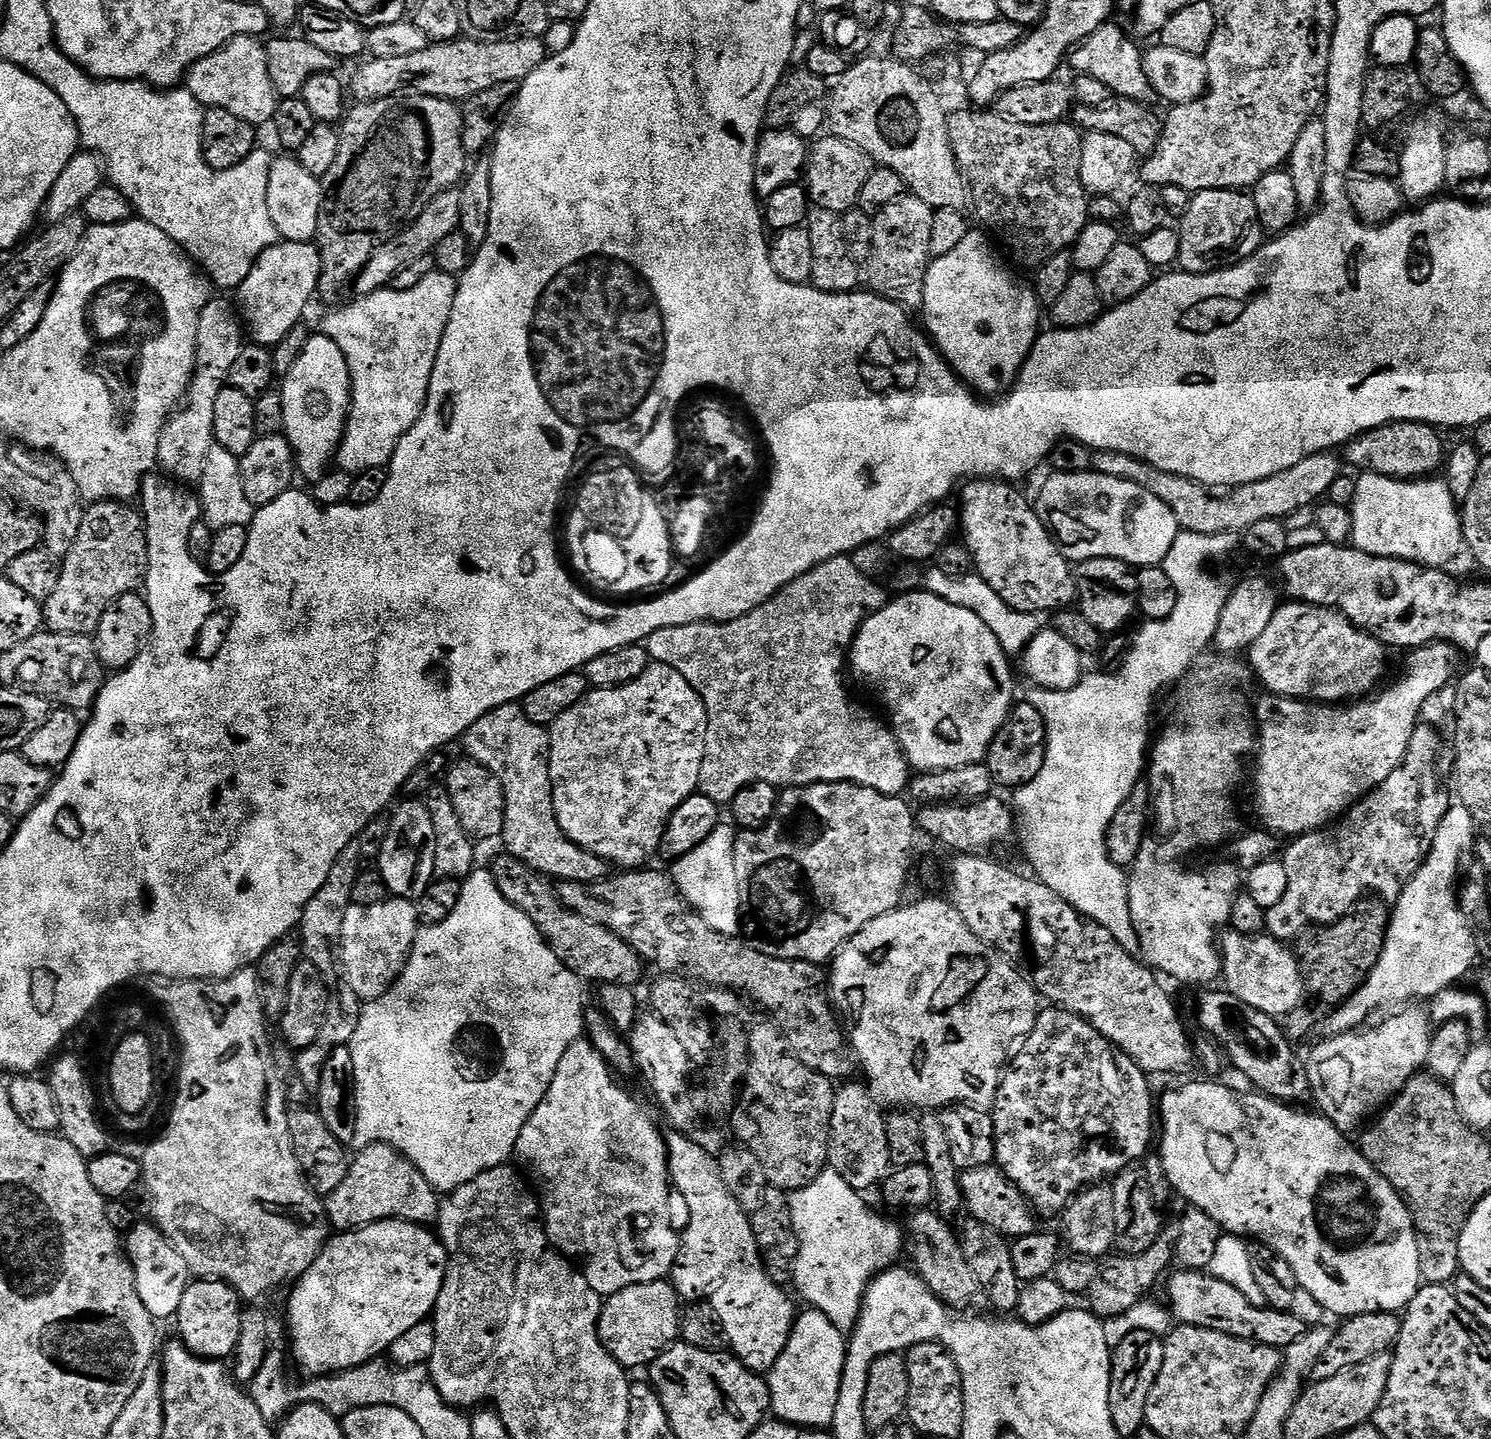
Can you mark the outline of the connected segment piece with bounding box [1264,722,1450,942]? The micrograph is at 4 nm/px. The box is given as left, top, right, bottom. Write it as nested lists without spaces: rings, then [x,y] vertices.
[[[1427,722],[1417,724],[1402,762],[1390,774],[1390,778],[1386,778],[1386,782],[1360,797],[1335,822],[1295,837],[1289,843],[1292,845],[1283,849],[1286,894],[1282,894],[1282,898],[1278,898],[1278,902],[1274,902],[1274,906],[1267,909],[1264,917],[1267,935],[1275,936],[1277,940],[1292,942],[1300,933],[1309,931],[1313,926],[1332,924],[1347,916],[1369,894],[1380,898],[1396,898],[1400,895],[1417,870],[1423,866],[1434,842],[1435,831],[1450,805],[1449,789],[1447,792],[1440,781],[1440,755],[1443,752],[1443,738]]]

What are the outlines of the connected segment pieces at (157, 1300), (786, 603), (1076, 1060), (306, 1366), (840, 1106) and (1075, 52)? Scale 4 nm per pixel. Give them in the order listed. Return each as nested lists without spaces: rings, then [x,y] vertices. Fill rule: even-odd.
[[[136,1222],[126,1236],[126,1255],[132,1263],[138,1286],[138,1298],[142,1298],[142,1306],[150,1310],[153,1320],[171,1321],[176,1315],[178,1306],[182,1306],[182,1294],[186,1294],[186,1286],[190,1283],[190,1273],[182,1254],[174,1250],[172,1243],[164,1237],[155,1223]]]
[[[847,555],[843,556],[831,556],[829,560],[826,560],[814,566],[806,574],[802,574],[798,578],[794,578],[786,587],[780,589],[780,591],[773,594],[769,600],[762,602],[754,610],[750,610],[744,616],[735,616],[732,620],[721,620],[719,622],[701,622],[699,624],[683,624],[682,626],[666,626],[662,630],[654,630],[654,634],[650,634],[646,641],[646,647],[648,649],[648,655],[655,663],[665,664],[670,666],[674,670],[678,670],[678,674],[682,674],[682,678],[686,678],[686,682],[690,682],[690,686],[694,686],[694,690],[702,698],[702,702],[706,706],[706,714],[708,715],[708,733],[706,734],[706,754],[702,758],[702,774],[700,775],[700,787],[699,791],[706,798],[710,798],[715,804],[721,806],[731,805],[732,799],[738,794],[738,790],[742,790],[746,786],[750,786],[754,782],[770,782],[778,789],[786,788],[801,788],[807,784],[829,784],[830,782],[846,782],[847,784],[861,784],[867,788],[873,788],[878,790],[878,794],[886,794],[887,796],[898,796],[903,797],[910,788],[910,765],[905,759],[903,750],[900,748],[899,742],[896,740],[896,736],[892,731],[891,727],[882,719],[875,720],[868,712],[863,712],[858,705],[852,701],[852,696],[848,693],[848,688],[844,685],[844,674],[846,678],[846,653],[852,646],[852,642],[856,637],[856,633],[859,628],[863,625],[863,622],[869,615],[878,611],[886,603],[886,596],[884,592],[879,588],[877,581],[871,576],[862,574],[862,570],[858,570],[858,566],[852,564],[851,559]]]
[[[1045,1007],[1040,1015],[1036,1017],[1031,1032],[1023,1037],[1019,1048],[1020,1053],[1017,1056],[1015,1053],[1011,1057],[1010,1067],[1003,1073],[1000,1089],[996,1092],[996,1101],[993,1102],[990,1109],[992,1121],[994,1122],[994,1134],[996,1135],[996,1158],[994,1164],[995,1167],[1003,1172],[1007,1180],[1014,1182],[1014,1186],[1018,1186],[1018,1190],[1022,1190],[1022,1194],[1032,1203],[1033,1209],[1037,1213],[1056,1212],[1056,1214],[1060,1214],[1067,1208],[1068,1201],[1076,1193],[1084,1191],[1089,1186],[1099,1185],[1101,1182],[1115,1177],[1123,1172],[1125,1168],[1133,1167],[1133,1165],[1143,1161],[1149,1155],[1150,1149],[1148,1147],[1151,1144],[1153,1147],[1154,1144],[1154,1124],[1152,1128],[1154,1096],[1152,1100],[1152,1088],[1148,1085],[1149,1077],[1121,1048],[1112,1043],[1112,1041],[1107,1040],[1088,1020],[1083,1020],[1078,1014],[1068,1012],[1065,1008]]]
[[[380,1220],[376,1224],[365,1224],[362,1228],[341,1231],[333,1235],[316,1256],[316,1261],[304,1272],[294,1296],[288,1302],[288,1332],[292,1335],[292,1350],[296,1354],[299,1371],[309,1375],[331,1375],[333,1372],[345,1372],[351,1368],[362,1366],[366,1362],[383,1357],[391,1349],[394,1342],[398,1342],[401,1334],[406,1334],[418,1322],[429,1319],[436,1311],[438,1294],[444,1285],[444,1275],[448,1269],[448,1252],[439,1235],[431,1227],[422,1224],[412,1224],[409,1220]]]
[[[863,1083],[860,1084],[848,1084],[836,1093],[828,1123],[827,1167],[842,1174],[849,1186],[864,1194],[867,1188],[874,1187],[876,1183],[877,1187],[889,1175],[892,1164],[887,1146],[885,1113],[880,1113],[881,1105],[876,1097]]]
[[[1116,22],[1098,26],[1094,34],[1090,34],[1082,43],[1071,49],[1070,64],[1071,60],[1073,73],[1098,78],[1102,86],[1112,91],[1113,97],[1146,105],[1151,105],[1157,99],[1155,90],[1150,86],[1150,78],[1146,78],[1141,49],[1136,49],[1135,42],[1116,25]]]

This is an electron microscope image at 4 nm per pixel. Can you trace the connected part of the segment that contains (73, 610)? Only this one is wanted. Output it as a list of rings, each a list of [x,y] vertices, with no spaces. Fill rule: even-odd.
[[[105,498],[85,507],[78,538],[62,557],[58,586],[42,604],[47,631],[92,636],[98,622],[102,622],[102,614],[117,598],[141,591],[148,573],[148,543],[144,516],[132,506]]]

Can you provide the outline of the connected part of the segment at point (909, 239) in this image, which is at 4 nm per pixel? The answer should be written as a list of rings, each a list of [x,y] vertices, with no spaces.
[[[905,194],[879,209],[872,216],[872,230],[874,242],[872,243],[872,258],[866,264],[866,276],[872,279],[871,291],[886,298],[890,302],[899,304],[905,310],[919,309],[924,303],[924,279],[928,273],[928,265],[933,259],[930,254],[930,222],[933,208],[922,202],[917,196]]]

